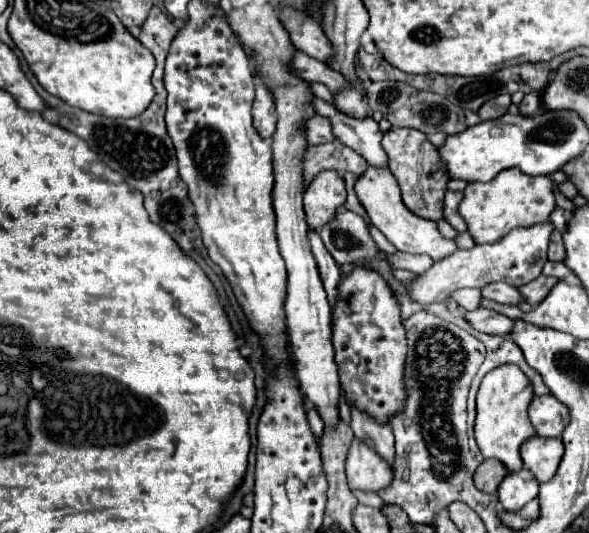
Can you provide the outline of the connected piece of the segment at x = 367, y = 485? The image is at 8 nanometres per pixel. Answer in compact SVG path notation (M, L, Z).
M355 438L347 456L347 480L351 490L381 492L393 482L393 472L385 460Z

